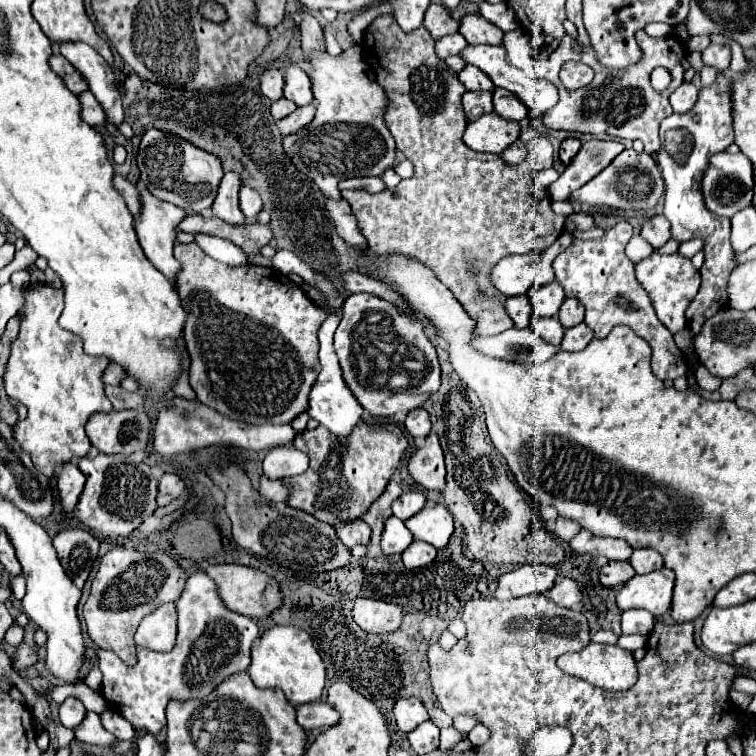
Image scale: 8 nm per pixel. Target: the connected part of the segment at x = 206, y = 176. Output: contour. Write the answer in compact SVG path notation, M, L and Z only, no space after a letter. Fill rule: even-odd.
M155 128L143 134L143 140L137 152L137 164L141 170L141 182L145 184L145 188L159 200L185 208L187 214L197 214L205 208L211 208L217 194L217 186L223 178L219 158L191 146L189 142L177 136L163 134Z

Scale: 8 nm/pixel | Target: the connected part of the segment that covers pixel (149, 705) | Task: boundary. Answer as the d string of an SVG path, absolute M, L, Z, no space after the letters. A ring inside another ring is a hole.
M195 572L187 578L177 600L177 614L179 632L173 650L167 654L137 646L137 664L125 666L117 654L107 650L97 652L103 672L101 696L131 722L137 732L159 734L165 726L165 706L171 700L203 700L221 682L245 672L251 664L251 644L259 636L259 628L251 618L223 606L215 582L205 572Z

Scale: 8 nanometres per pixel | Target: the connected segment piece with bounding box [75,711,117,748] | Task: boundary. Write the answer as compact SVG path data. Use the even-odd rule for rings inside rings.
M87 711L85 722L75 730L75 738L81 742L87 742L87 744L109 746L109 748L113 748L117 744L117 738L103 728L101 716L97 712Z

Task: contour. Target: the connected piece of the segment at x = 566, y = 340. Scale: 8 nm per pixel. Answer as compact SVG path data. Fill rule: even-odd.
M577 324L569 330L565 330L565 336L563 336L563 342L561 342L561 350L567 350L567 352L579 352L583 350L589 342L593 340L593 332L589 330L587 324Z

